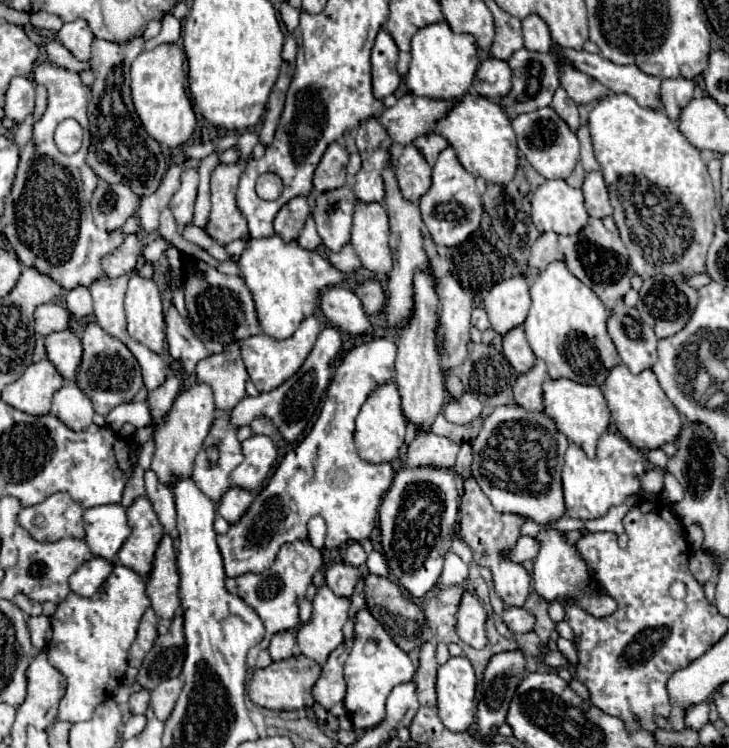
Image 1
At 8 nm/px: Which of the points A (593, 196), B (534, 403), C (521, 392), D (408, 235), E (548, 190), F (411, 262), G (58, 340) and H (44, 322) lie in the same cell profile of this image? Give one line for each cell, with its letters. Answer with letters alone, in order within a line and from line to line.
A
B C
D F
E
G
H

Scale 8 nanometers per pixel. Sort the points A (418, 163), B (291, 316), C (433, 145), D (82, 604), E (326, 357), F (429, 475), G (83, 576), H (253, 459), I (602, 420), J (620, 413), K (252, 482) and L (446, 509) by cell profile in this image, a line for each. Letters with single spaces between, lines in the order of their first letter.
A
B
C
D
E
F L
G
H K
I
J

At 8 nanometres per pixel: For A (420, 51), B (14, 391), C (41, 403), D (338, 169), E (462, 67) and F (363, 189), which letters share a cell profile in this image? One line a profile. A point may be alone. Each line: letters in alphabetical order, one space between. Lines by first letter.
A E
B C
D
F

